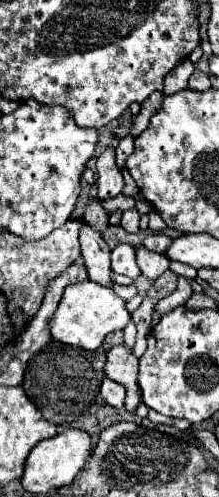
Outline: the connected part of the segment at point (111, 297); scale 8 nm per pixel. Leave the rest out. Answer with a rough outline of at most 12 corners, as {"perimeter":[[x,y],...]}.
{"perimeter":[[64,289],[54,341],[96,351],[130,313],[114,289]]}

